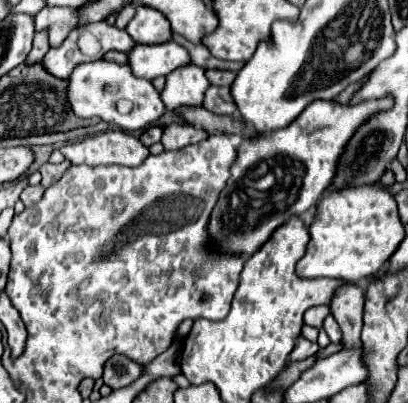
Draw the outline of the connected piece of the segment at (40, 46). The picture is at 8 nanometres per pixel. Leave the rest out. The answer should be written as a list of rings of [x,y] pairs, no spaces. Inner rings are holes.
[[[42,30],[42,32],[36,32],[34,36],[34,46],[32,46],[32,52],[28,54],[26,62],[36,62],[36,60],[42,60],[44,54],[48,52],[48,30]]]

